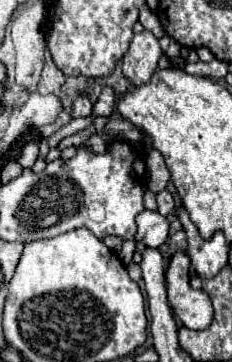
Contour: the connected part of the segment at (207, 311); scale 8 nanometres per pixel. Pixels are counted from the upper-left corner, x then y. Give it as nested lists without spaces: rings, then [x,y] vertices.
[[[175,253],[167,267],[167,299],[173,313],[187,329],[207,329],[213,321],[213,305],[205,291],[189,285],[189,257]]]

